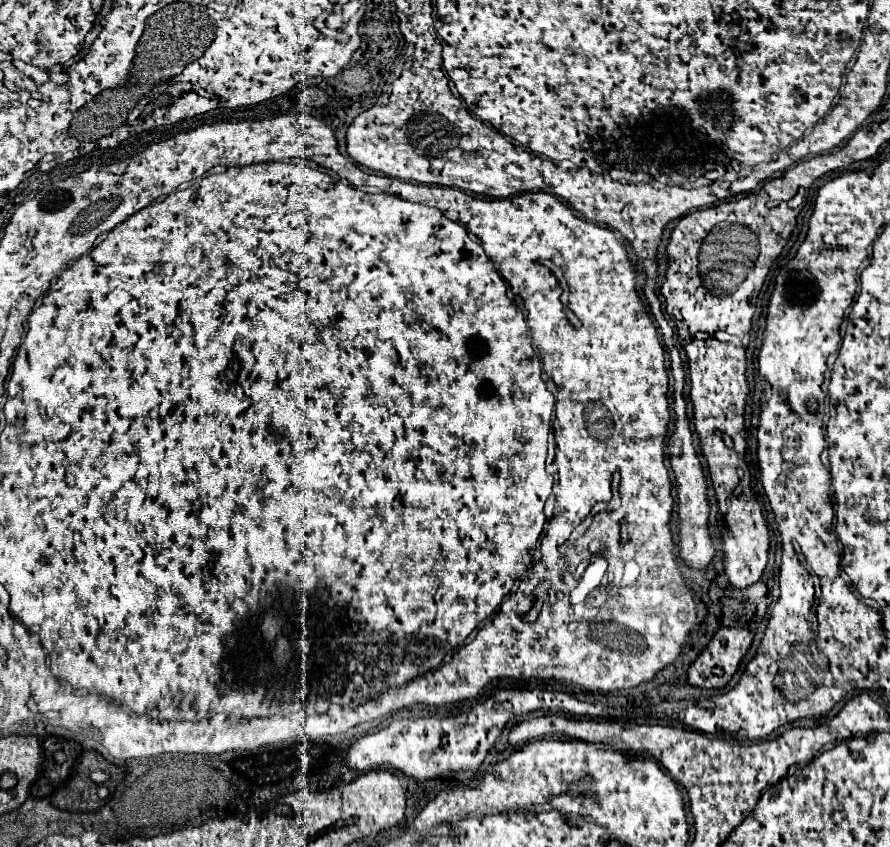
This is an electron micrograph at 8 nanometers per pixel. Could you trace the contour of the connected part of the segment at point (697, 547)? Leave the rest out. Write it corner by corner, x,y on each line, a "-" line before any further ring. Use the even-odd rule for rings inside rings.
684,446
684,454
670,456
670,464
672,464
672,470
676,474
676,488
678,488
678,502
680,502
680,536
678,536
680,558
690,568
706,568
716,554
716,546
714,546
710,530
708,530
710,502
708,502
708,496
706,496
708,484
706,484
706,474
704,474
702,462
696,462
694,446

